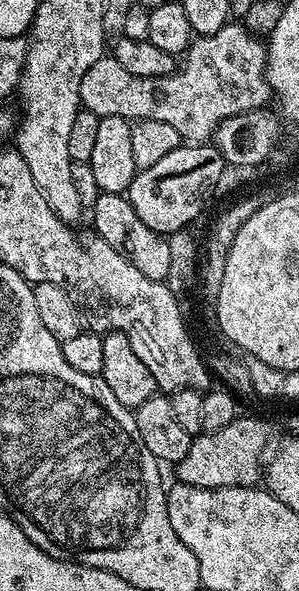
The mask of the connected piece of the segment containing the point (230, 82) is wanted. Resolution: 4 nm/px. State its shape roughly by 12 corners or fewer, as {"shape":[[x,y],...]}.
{"shape":[[229,22],[188,61],[138,78],[105,54],[82,74],[98,117],[167,122],[199,146],[270,100],[266,44]]}

